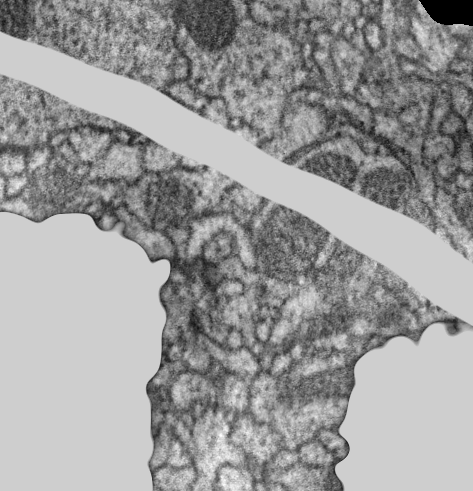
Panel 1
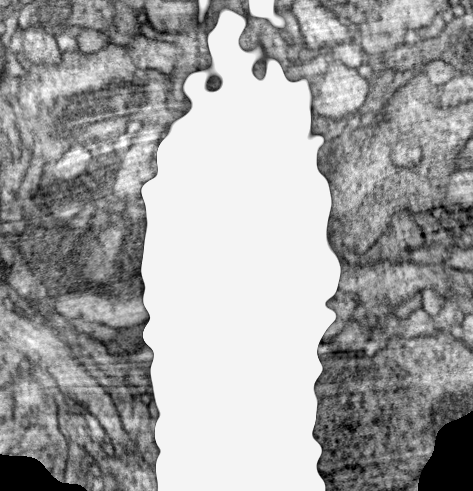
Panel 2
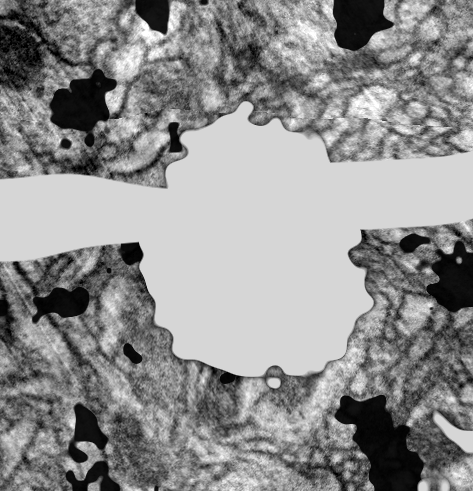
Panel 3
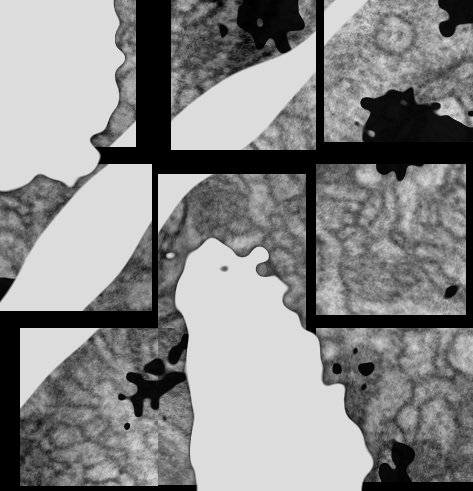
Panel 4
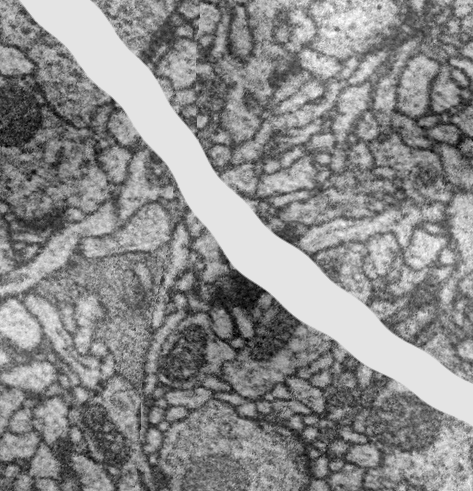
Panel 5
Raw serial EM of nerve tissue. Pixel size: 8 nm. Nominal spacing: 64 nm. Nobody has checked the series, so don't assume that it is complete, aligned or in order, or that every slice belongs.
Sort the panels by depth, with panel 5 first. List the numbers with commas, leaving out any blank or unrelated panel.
5, 3, 2, 4, 1

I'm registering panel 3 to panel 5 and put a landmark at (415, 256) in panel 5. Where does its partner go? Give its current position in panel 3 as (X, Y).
(408, 312)

